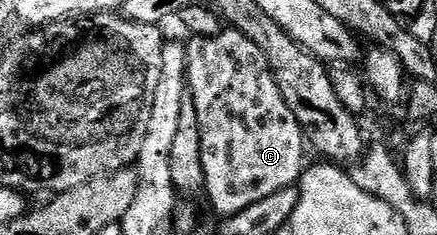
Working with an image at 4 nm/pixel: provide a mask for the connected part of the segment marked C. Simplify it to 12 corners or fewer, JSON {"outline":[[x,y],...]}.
{"outline":[[191,37],[187,88],[219,217],[296,184],[301,123],[261,47]]}

